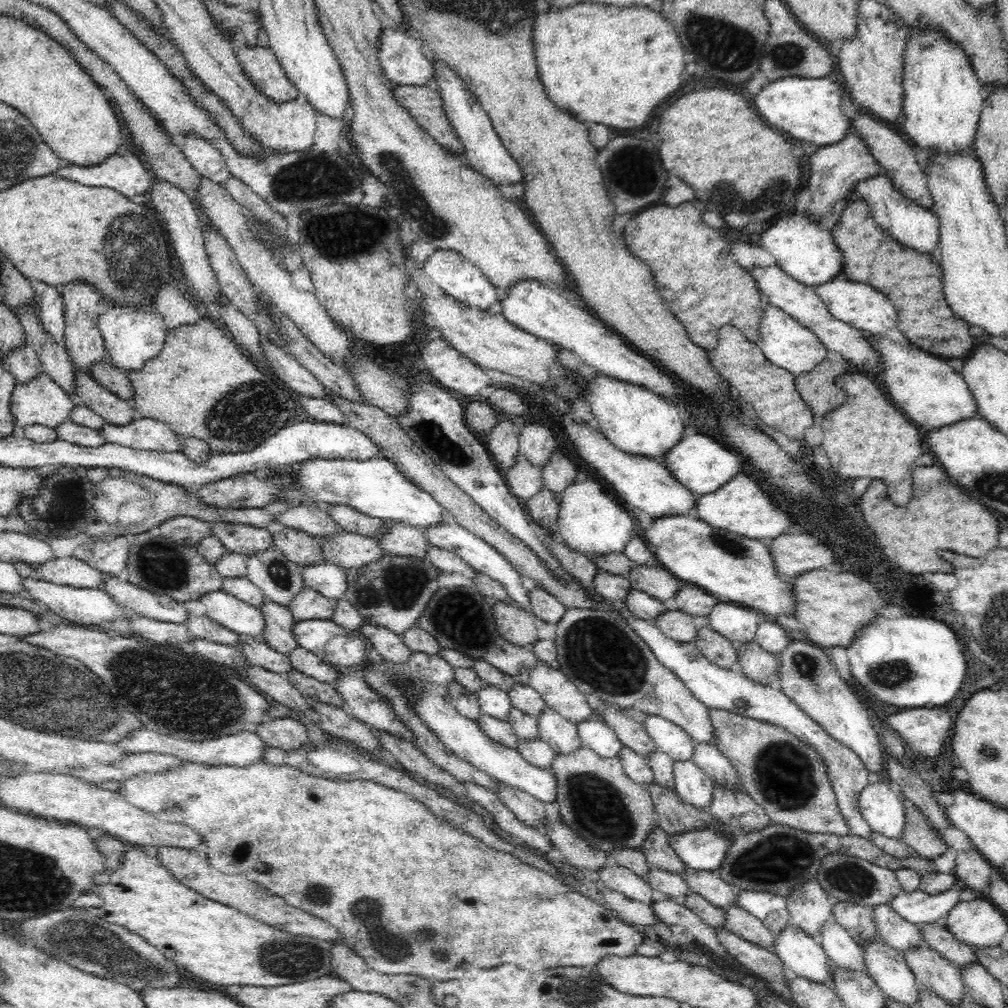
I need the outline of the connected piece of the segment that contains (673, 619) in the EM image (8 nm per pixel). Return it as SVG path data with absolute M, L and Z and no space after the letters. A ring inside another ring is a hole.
M678 610L662 612L658 619L652 621L664 636L676 642L694 643L696 634L702 626L706 626L709 620L704 617L694 617Z

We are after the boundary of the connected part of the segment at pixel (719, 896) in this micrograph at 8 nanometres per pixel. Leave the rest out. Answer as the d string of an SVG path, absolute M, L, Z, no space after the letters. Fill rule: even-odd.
M686 866L683 876L693 892L703 896L716 908L726 911L737 904L738 890L724 882L715 870L692 870Z

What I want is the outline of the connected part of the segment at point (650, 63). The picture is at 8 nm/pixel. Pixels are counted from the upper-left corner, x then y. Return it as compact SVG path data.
M578 2L572 6L564 6L557 10L550 8L548 14L540 14L536 18L536 28L534 28L534 42L536 42L536 62L538 62L538 72L540 72L540 80L544 80L544 86L550 94L550 98L556 102L556 106L560 106L562 110L570 112L576 120L580 122L600 122L612 128L620 128L620 130L630 130L630 128L640 128L644 126L650 118L652 112L664 104L680 86L682 86L682 72L684 72L684 48L678 40L676 30L672 30L672 24L666 22L660 12L653 11L649 7L644 6L614 6L612 4L596 4L595 2Z

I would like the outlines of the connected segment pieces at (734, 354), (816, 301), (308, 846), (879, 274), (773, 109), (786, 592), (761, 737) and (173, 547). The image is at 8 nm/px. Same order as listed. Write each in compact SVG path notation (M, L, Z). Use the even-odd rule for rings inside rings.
M724 326L718 332L716 348L708 350L708 358L712 366L730 382L741 400L749 402L758 418L773 426L774 430L786 434L790 440L801 441L804 438L804 430L815 423L810 407L803 401L795 387L795 376L774 366L760 350L757 343L750 342L735 326Z
M770 265L767 267L757 266L750 267L749 273L752 278L757 282L757 287L759 290L769 297L769 304L775 306L785 312L789 317L792 317L794 320L797 320L801 326L806 327L808 331L812 332L812 335L816 335L818 340L824 344L828 350L834 350L838 354L842 354L846 360L853 364L853 369L862 374L875 375L881 369L882 363L880 355L873 349L873 346L869 345L869 340L872 335L866 333L864 330L852 329L852 326L849 324L844 324L836 320L828 307L823 303L823 300L818 296L818 293L815 291L815 287L806 286L805 284L800 284L795 278L788 276L778 265Z
M260 761L255 762L253 765L244 768L239 766L212 766L199 765L196 763L184 763L182 766L172 767L171 769L168 769L167 771L162 771L161 773L140 773L138 776L126 779L125 781L120 781L120 784L122 784L122 787L119 788L117 791L119 792L119 794L122 794L123 798L126 798L127 801L130 802L134 807L144 810L146 813L151 814L156 818L159 818L161 821L183 824L184 826L188 826L192 830L194 830L196 834L199 834L204 840L204 849L201 852L204 853L205 856L207 856L208 862L214 868L219 869L219 871L223 872L224 874L240 875L254 882L257 882L258 884L262 885L266 890L269 890L272 894L283 898L288 903L288 906L300 908L304 912L312 914L312 916L321 918L322 920L324 920L324 922L327 922L330 926L333 926L341 934L341 938L343 938L341 942L344 945L350 947L352 950L355 951L356 954L359 954L372 970L375 970L376 972L381 972L382 974L414 974L414 972L400 972L400 962L404 960L404 956L408 956L408 958L414 958L414 962L416 962L416 950L418 950L418 944L422 946L422 976L424 976L424 978L426 979L429 979L430 984L432 984L434 980L438 980L438 982L448 982L448 980L456 980L456 978L462 978L462 974L464 974L464 972L468 972L468 970L477 970L477 968L494 968L494 966L498 966L498 964L516 964L516 966L518 966L518 968L522 968L522 970L548 970L548 968L556 968L556 966L591 966L593 968L594 966L596 966L599 960L602 960L602 958L607 957L608 955L618 955L621 957L636 955L636 946L642 944L642 941L644 940L644 937L642 937L642 933L640 933L636 929L636 927L628 926L626 922L622 922L615 915L615 913L608 909L601 901L592 900L589 897L586 897L578 893L577 891L574 891L572 888L569 888L568 886L564 885L564 883L562 883L555 876L552 876L547 872L544 872L543 870L538 870L536 868L528 866L527 864L524 864L519 858L516 858L513 854L500 852L499 850L494 850L493 848L486 846L483 842L476 840L474 837L468 836L459 829L448 825L446 821L440 820L440 818L438 818L435 814L432 814L428 810L427 806L424 806L424 803L418 802L409 794L400 792L399 790L392 790L391 788L388 788L387 786L382 786L380 783L377 782L338 781L329 778L318 778L317 776L306 774L292 766L276 766L268 764L264 761ZM438 960L446 962L444 966L450 966L450 968L436 968L436 962L438 962ZM444 970L448 970L448 972L452 970L452 978L434 978L436 974L444 974Z
M856 198L846 205L832 230L834 242L843 254L843 270L848 280L864 284L870 280L870 286L894 304L899 316L897 327L912 345L948 359L967 357L974 337L970 335L969 324L952 312L944 298L942 270L928 254L904 250L872 218L867 202Z
M832 76L824 78L780 78L766 84L756 96L754 106L758 108L760 116L768 122L768 126L776 126L798 140L812 143L817 147L836 144L852 129L852 118L842 113L840 100L842 100L842 85Z
M693 514L655 518L651 528L638 529L638 532L644 536L644 541L653 550L658 562L662 564L662 568L669 571L680 582L708 591L709 594L715 595L719 602L748 607L768 616L794 614L796 599L791 590L792 578L776 573L769 542L718 529Z
M710 708L717 749L736 767L742 790L769 816L772 825L793 827L810 834L850 834L827 774L823 757L785 728L730 710Z
M152 531L136 535L127 562L122 575L125 581L155 594L167 595L178 603L199 600L208 592L221 590L224 580L215 566L198 553L197 547L176 543L160 534L156 536Z

